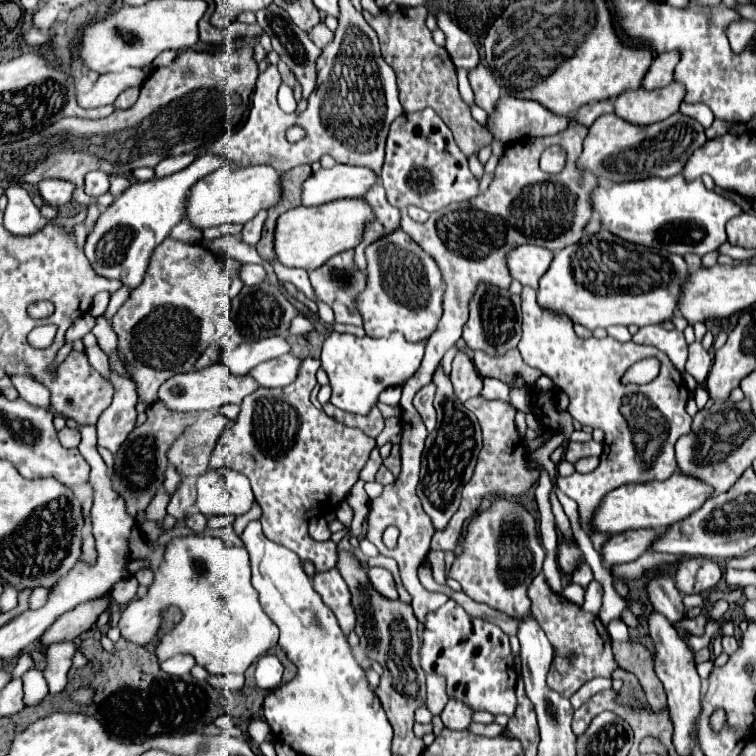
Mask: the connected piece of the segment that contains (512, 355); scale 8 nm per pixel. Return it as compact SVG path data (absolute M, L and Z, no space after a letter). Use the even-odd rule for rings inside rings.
M518 348L508 350L504 356L488 356L480 350L476 350L472 354L474 366L480 372L480 376L492 376L498 378L502 382L506 382L508 386L528 386L532 388L536 378L542 374L538 368L528 366Z

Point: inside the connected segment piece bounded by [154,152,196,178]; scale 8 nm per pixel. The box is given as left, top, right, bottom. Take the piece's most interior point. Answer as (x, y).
(168, 166)

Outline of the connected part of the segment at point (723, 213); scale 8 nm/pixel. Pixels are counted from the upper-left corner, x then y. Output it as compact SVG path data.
M682 174L667 179L652 177L598 186L592 194L592 206L600 214L602 224L616 236L634 244L664 248L680 256L688 252L704 256L718 250L726 242L726 222L742 214L742 208L736 202L706 190L700 178L690 182Z

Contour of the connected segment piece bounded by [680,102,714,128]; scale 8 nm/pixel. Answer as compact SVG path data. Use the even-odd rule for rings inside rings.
M684 102L680 106L680 112L694 118L694 120L698 120L704 128L708 128L714 122L714 114L710 112L710 108L706 104L688 104L688 102Z

